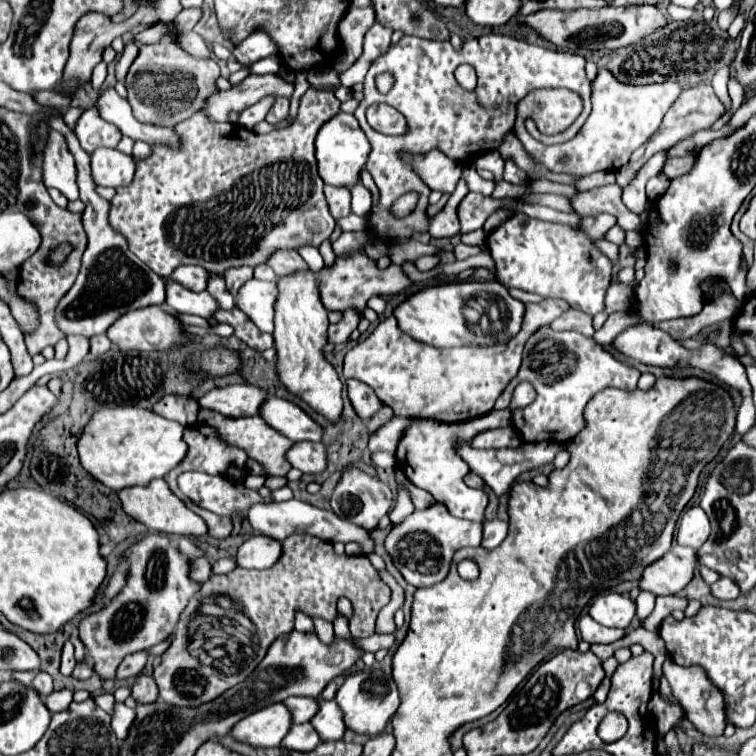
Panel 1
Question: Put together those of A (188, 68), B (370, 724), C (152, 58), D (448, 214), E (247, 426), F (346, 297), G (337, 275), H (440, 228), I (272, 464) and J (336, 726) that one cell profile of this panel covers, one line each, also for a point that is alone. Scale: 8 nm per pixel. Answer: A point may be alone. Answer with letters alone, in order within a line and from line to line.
A C
B
D H
E I
F G
J

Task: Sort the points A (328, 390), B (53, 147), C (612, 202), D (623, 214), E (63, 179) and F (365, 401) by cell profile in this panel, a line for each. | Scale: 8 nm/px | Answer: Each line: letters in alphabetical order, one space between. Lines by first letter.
A
B E
C D
F

